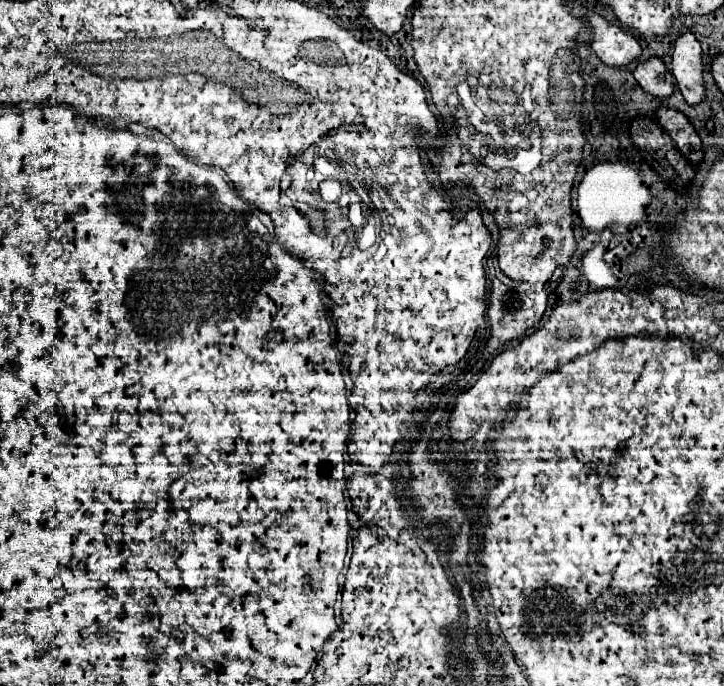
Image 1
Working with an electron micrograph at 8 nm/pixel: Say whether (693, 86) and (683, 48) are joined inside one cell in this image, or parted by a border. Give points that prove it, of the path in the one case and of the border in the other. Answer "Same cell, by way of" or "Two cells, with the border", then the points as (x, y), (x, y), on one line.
Same cell, by way of (688, 67)

